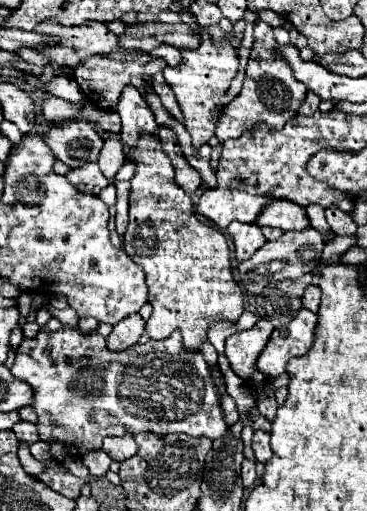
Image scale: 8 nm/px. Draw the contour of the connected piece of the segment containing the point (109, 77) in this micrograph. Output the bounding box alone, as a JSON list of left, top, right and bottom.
[73,50,167,110]

